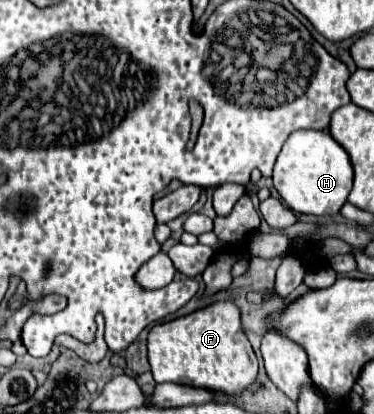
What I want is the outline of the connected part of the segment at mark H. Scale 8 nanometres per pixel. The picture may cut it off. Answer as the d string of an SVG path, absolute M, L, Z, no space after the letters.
M302 129L288 137L274 163L272 183L282 201L296 213L336 215L352 189L352 165L348 153L332 139L328 131Z

